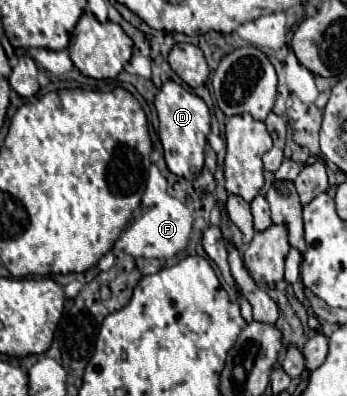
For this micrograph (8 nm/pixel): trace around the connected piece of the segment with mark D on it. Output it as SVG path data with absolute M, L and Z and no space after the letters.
M168 81L162 85L162 89L156 93L154 99L158 119L160 119L160 141L164 147L164 159L168 169L184 177L188 181L196 179L204 167L204 147L206 147L206 135L210 133L210 111L206 103L188 93L182 85Z

